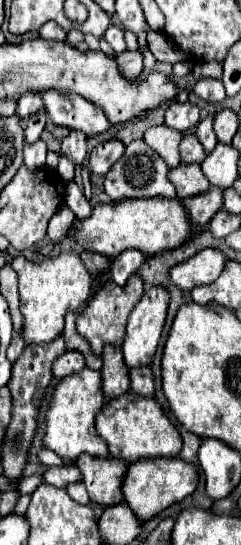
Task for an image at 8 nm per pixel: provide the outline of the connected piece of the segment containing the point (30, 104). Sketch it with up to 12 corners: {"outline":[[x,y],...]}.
{"outline":[[41,92],[17,100],[17,114],[29,118],[43,110]]}

